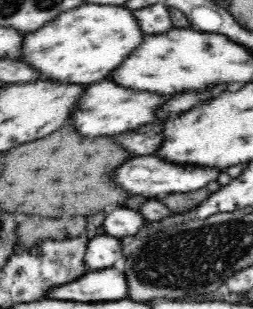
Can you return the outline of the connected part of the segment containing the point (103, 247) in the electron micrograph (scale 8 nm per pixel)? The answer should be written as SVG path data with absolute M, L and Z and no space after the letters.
M99 235L89 240L84 255L88 272L110 268L115 265L119 259L125 260L127 256L123 254L122 239L109 235Z

